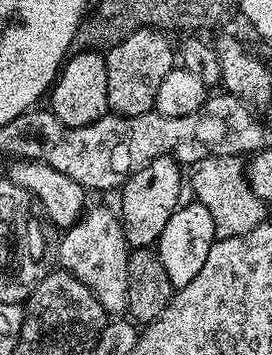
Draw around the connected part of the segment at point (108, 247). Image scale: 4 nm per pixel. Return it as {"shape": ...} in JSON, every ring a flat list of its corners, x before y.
{"shape":[[89,205,79,221,65,229,60,235,60,262,102,304,109,315,120,316,128,309,127,304,127,258,130,247,124,238,124,223,117,211,108,206]]}

